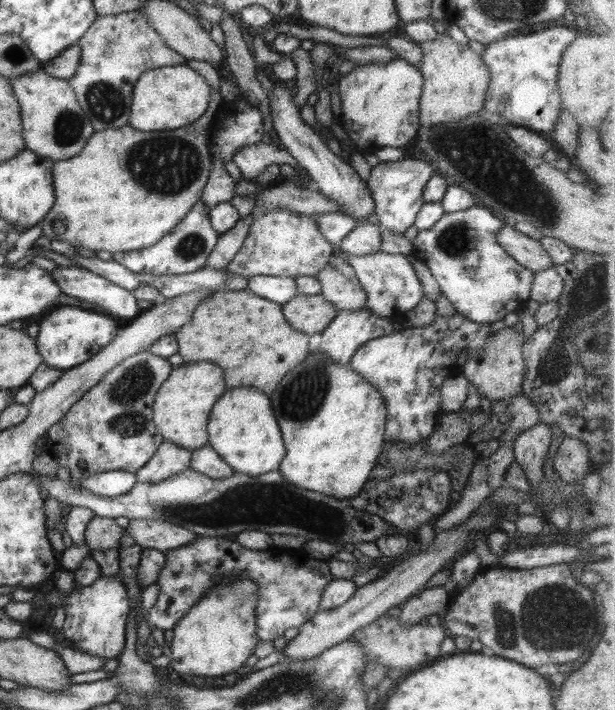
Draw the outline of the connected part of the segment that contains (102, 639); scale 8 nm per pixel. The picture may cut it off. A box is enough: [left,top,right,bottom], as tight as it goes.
[46,576,130,661]

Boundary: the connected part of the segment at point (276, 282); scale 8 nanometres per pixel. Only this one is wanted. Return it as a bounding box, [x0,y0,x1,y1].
[248,276,298,304]

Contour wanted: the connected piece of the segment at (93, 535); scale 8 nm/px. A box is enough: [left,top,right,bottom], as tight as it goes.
[85,516,124,550]

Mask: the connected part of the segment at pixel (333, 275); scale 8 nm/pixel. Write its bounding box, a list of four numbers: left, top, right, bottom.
[315,252,367,311]

